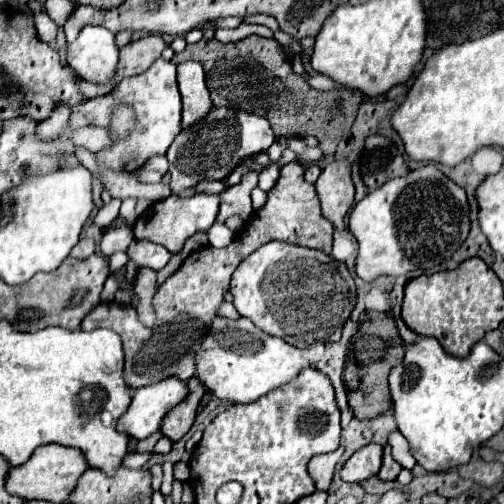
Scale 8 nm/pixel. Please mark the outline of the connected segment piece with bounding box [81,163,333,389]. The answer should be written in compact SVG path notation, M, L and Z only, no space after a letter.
M289 163L281 169L279 181L267 193L265 207L253 213L251 223L229 247L203 247L199 251L193 251L183 261L183 265L157 289L153 297L153 327L141 323L135 307L131 305L125 307L117 303L101 303L83 319L81 329L93 331L99 327L107 327L119 333L125 349L125 383L133 389L163 381L173 375L187 381L197 371L195 355L207 333L211 333L211 323L219 317L219 307L225 299L225 293L229 291L233 271L255 249L275 239L331 253L333 225L323 219L315 187L303 179L303 167L299 163Z

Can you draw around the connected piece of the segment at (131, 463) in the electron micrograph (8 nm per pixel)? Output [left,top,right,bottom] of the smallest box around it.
[123,451,153,469]

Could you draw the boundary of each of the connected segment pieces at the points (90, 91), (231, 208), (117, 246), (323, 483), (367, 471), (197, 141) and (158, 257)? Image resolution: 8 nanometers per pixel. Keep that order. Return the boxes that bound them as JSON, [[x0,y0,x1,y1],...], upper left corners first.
[[81,79,107,99],[217,172,258,221],[99,225,135,257],[309,447,343,489],[341,443,383,483],[167,107,275,191],[127,241,173,271]]

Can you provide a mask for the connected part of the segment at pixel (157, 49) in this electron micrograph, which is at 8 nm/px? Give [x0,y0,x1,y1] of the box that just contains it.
[113,35,165,83]

